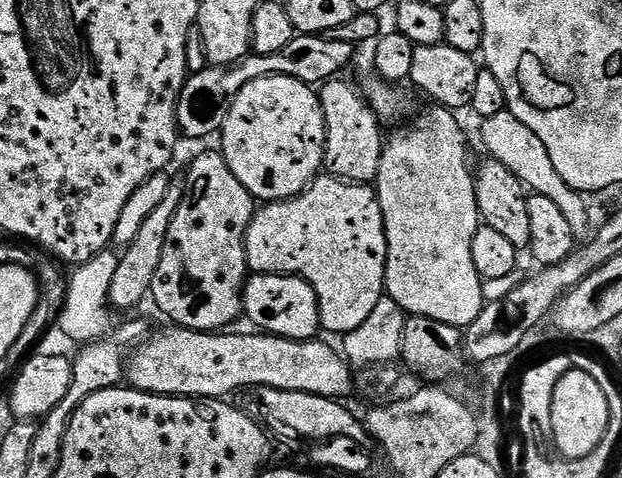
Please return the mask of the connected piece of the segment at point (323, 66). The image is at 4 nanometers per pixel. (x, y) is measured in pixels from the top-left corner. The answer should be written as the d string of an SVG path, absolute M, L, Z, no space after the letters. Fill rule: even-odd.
M307 33L294 36L292 43L288 43L288 47L276 55L251 55L236 65L208 67L204 71L190 73L176 103L178 132L183 138L191 137L194 141L210 137L213 133L214 136L221 134L236 95L240 95L242 88L250 81L261 77L291 77L305 85L321 87L341 74L338 72L353 59L354 53L355 46L348 43L336 43L336 39L324 39L317 33Z

